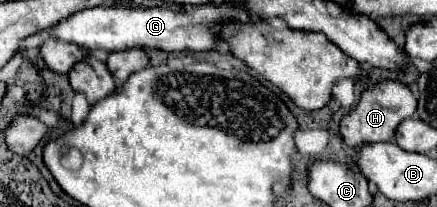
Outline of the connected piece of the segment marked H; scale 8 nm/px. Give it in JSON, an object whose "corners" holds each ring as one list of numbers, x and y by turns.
{"corners":[[383,80,375,86,369,86,361,94,357,106,341,118,339,132,349,148,361,146,365,142,389,142,393,138,399,122,405,118,411,118,415,114,415,108,417,108,417,100,403,82]]}

